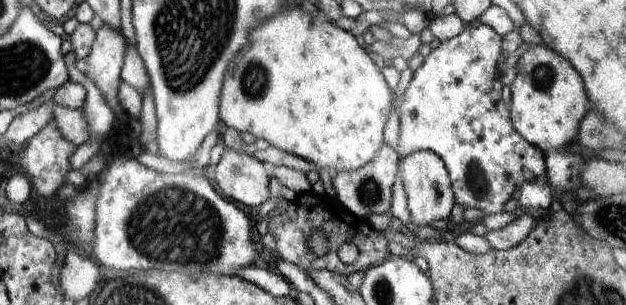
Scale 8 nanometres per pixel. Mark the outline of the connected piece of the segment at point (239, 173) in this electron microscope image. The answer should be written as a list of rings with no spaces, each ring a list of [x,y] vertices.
[[[225,147],[213,179],[223,194],[248,208],[256,208],[269,199],[270,176],[265,163],[250,155]]]

